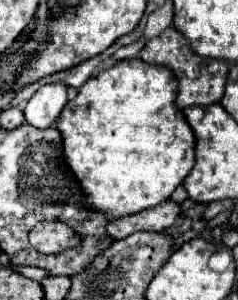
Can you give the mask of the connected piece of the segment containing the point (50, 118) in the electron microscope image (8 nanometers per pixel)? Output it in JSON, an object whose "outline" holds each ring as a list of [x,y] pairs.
{"outline":[[[48,83],[40,87],[24,109],[26,123],[42,129],[54,127],[66,101],[68,101],[68,87],[64,83]]]}

